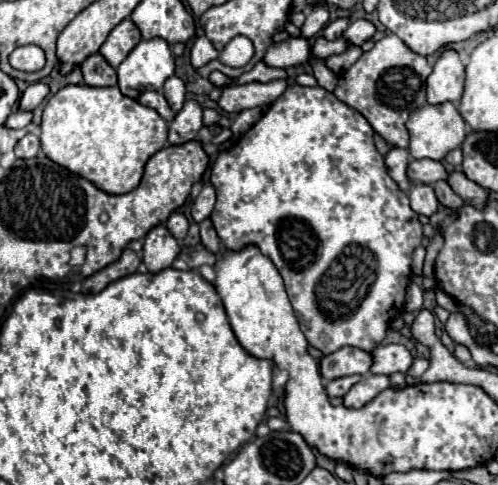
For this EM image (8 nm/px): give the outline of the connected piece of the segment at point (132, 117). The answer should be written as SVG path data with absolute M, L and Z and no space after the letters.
M87 84L65 86L53 94L43 110L41 122L41 150L55 164L87 178L107 194L127 194L139 186L147 160L167 146L167 122L137 100L131 100L113 88L89 88Z

